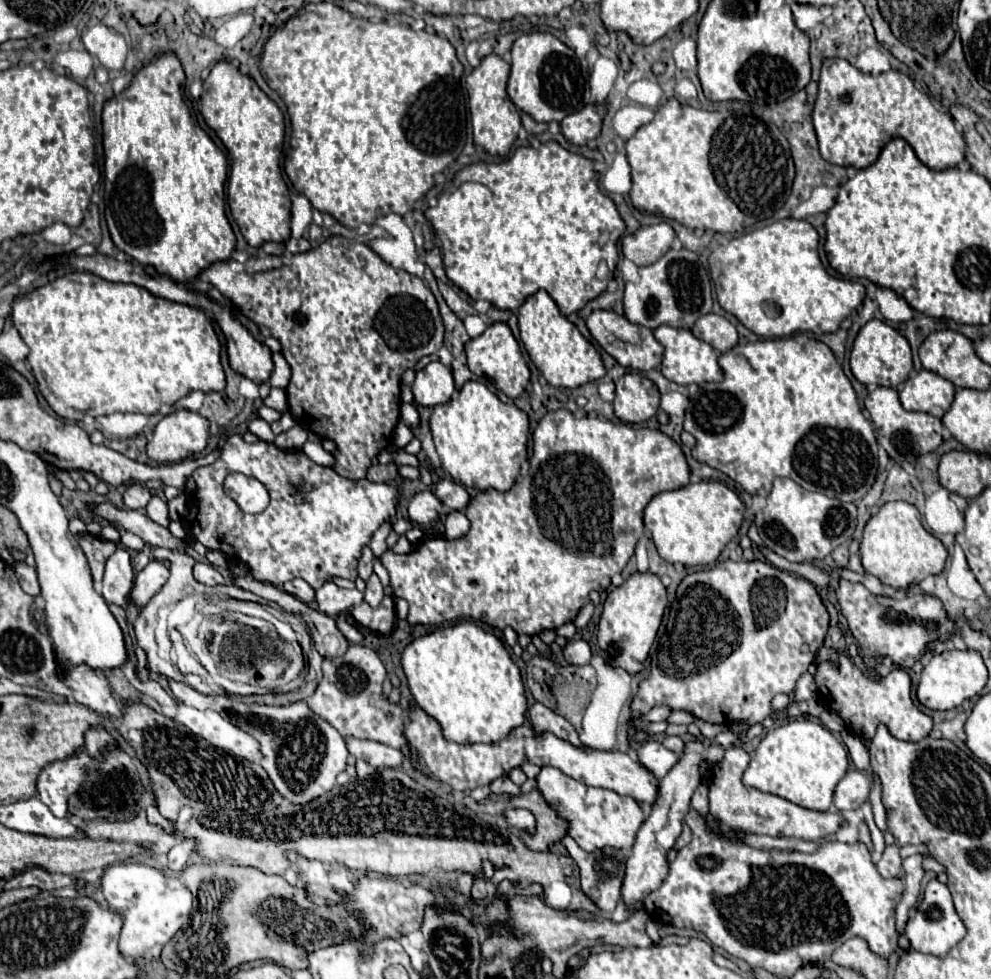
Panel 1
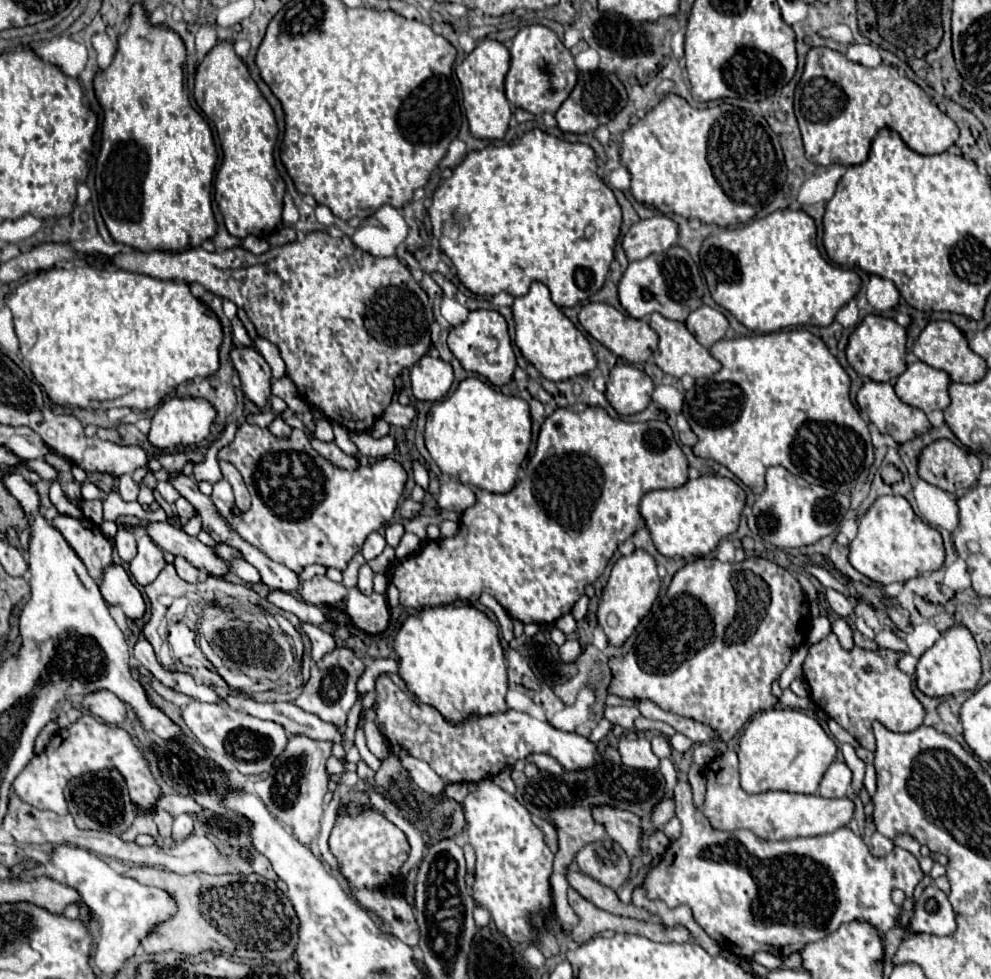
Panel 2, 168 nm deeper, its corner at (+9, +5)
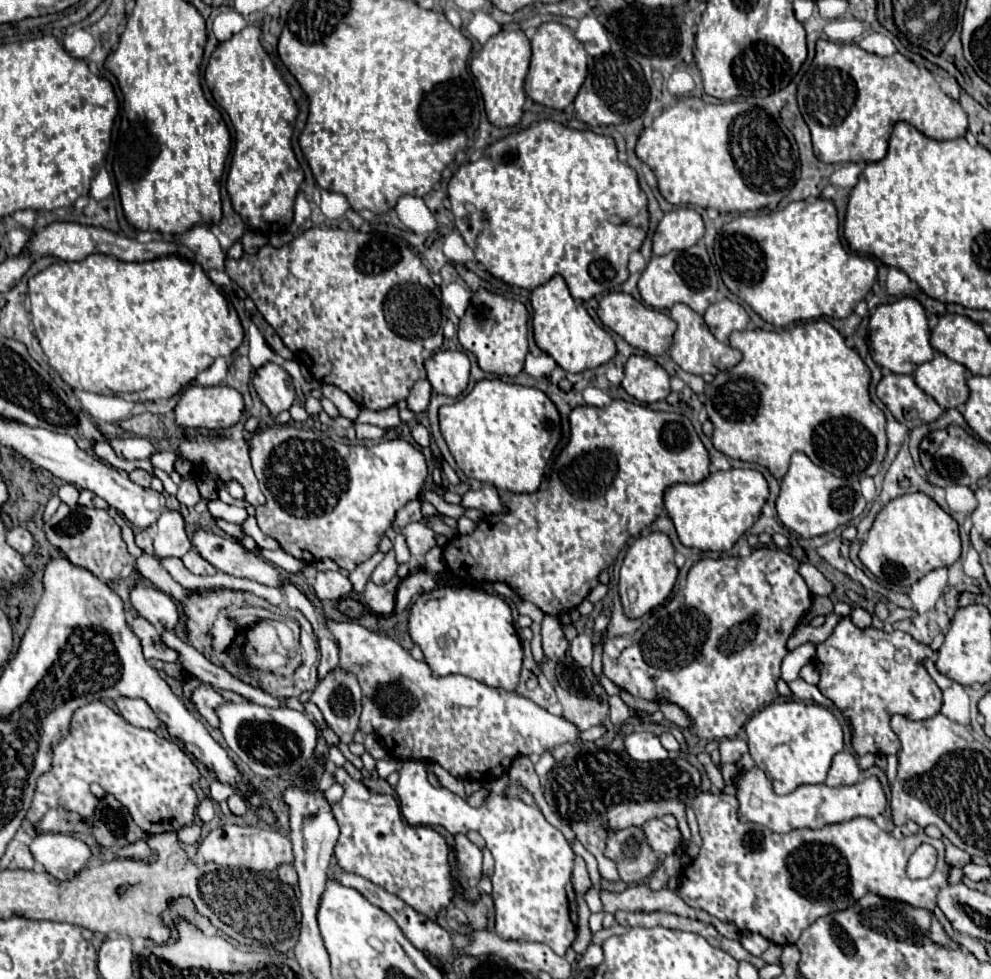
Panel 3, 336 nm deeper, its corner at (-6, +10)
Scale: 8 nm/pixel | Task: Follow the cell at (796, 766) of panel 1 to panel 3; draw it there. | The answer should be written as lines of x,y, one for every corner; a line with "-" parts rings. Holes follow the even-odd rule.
780,701
764,707
746,723
754,763
772,779
774,793
784,795
804,783
824,783
832,757
844,749
844,733
834,713
816,703

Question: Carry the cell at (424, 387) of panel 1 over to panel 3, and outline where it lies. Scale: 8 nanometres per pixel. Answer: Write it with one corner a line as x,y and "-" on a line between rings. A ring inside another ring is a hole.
436,351
424,363
434,393
458,397
470,377
470,361
462,351

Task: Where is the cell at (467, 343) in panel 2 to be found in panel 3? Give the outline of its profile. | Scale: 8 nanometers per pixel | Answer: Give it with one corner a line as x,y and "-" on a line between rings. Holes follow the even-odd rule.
480,289
474,293
466,315
460,319
458,339
466,351
474,353
482,371
516,377
524,369
524,359
528,355
528,311
518,301
508,301

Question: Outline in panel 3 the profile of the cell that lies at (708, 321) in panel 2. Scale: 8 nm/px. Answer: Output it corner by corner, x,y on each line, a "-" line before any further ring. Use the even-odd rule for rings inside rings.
722,299
722,301
714,303
712,307
708,307
708,311
704,313
704,321
718,341
728,343
728,337
732,331
746,329
748,313
740,303

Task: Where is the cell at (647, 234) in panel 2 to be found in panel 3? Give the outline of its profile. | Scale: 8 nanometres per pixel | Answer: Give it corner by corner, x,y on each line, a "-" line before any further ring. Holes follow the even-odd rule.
694,209
664,213
652,239
654,255
668,255
674,249
688,249
704,235
702,217

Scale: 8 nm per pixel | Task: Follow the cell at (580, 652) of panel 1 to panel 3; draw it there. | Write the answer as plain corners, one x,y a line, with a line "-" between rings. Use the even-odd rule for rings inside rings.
584,633
576,635
576,639
570,643
570,655
572,659
582,665
582,667
590,667
592,665
592,655
594,655
594,647
592,647
592,639

